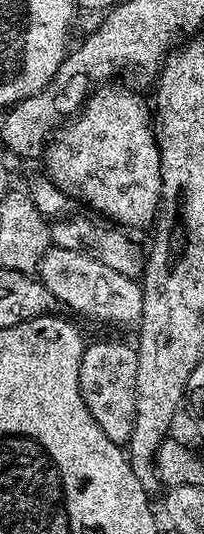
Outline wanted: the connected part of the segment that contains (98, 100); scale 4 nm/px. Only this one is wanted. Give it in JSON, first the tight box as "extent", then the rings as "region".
{"extent":[43,82,161,230],"region":[[[109,82],[98,87],[75,118],[56,129],[55,135],[43,149],[43,172],[59,190],[66,192],[75,202],[81,203],[82,200],[87,207],[97,211],[94,213],[129,230],[148,229],[156,221],[157,203],[161,201],[161,159],[157,136],[153,133],[153,116],[150,105],[149,108],[145,105],[139,93],[117,83]]]}

